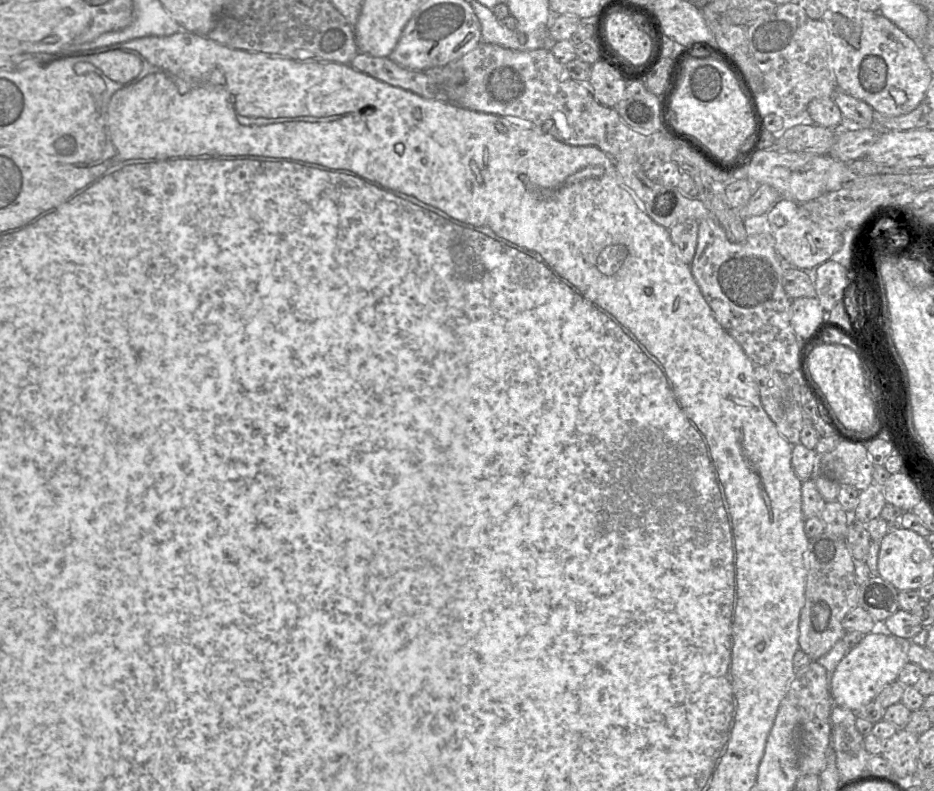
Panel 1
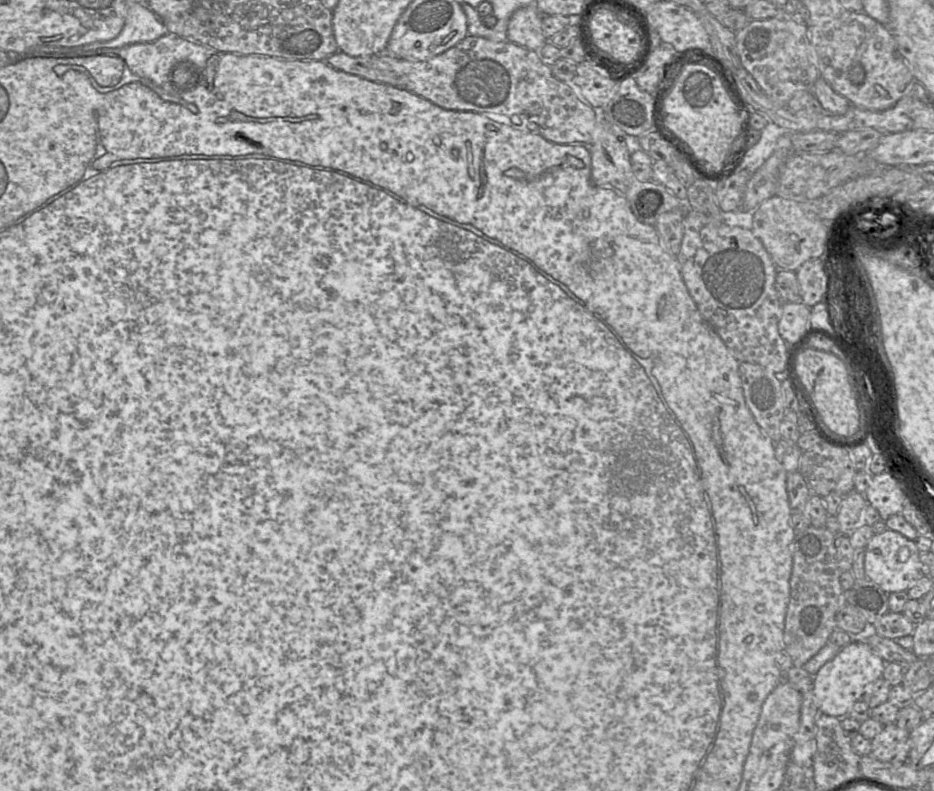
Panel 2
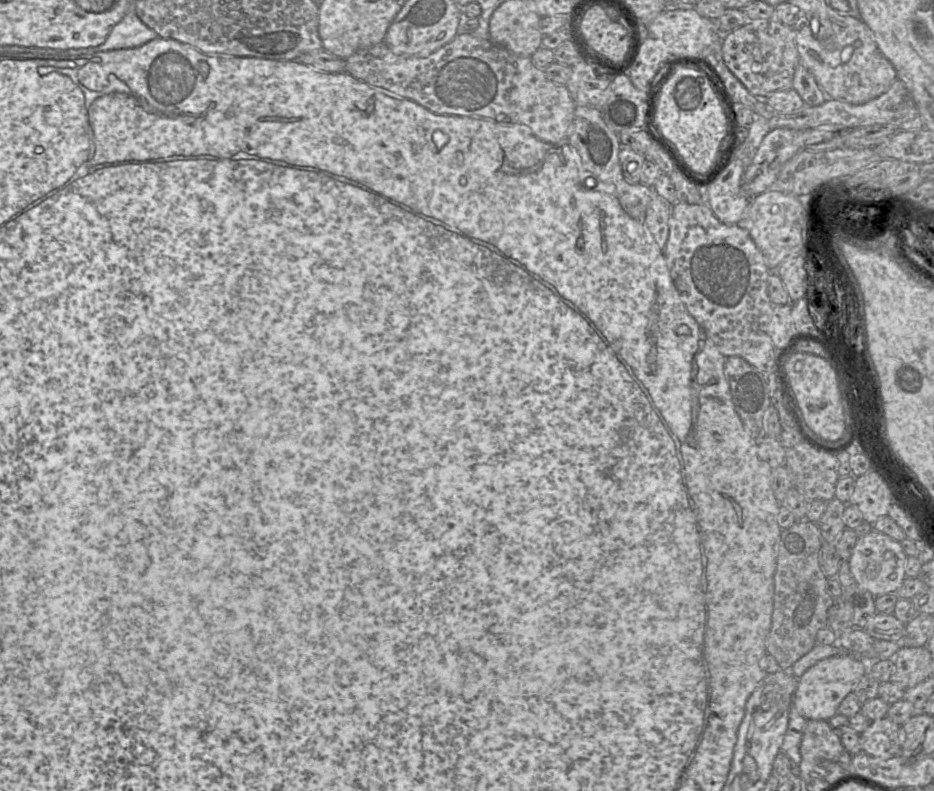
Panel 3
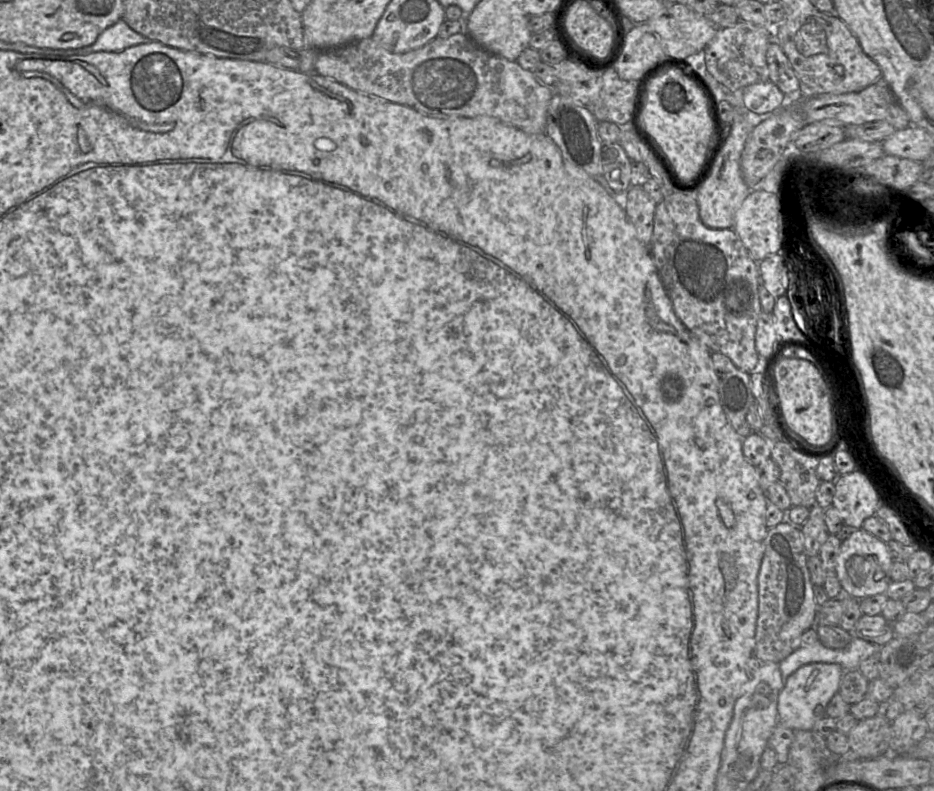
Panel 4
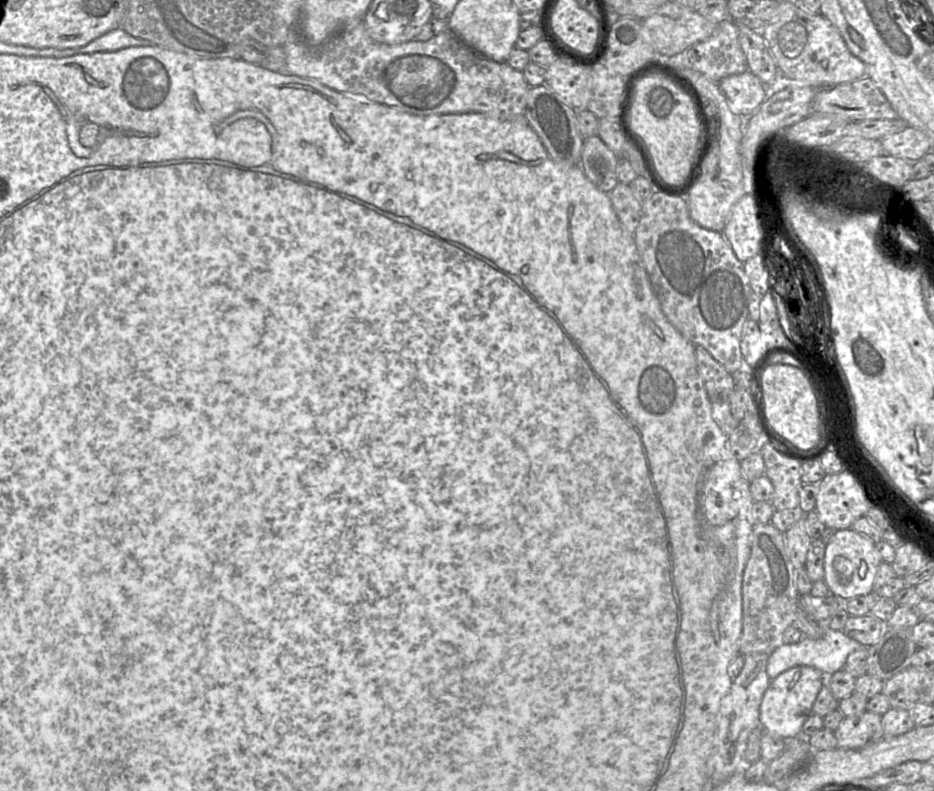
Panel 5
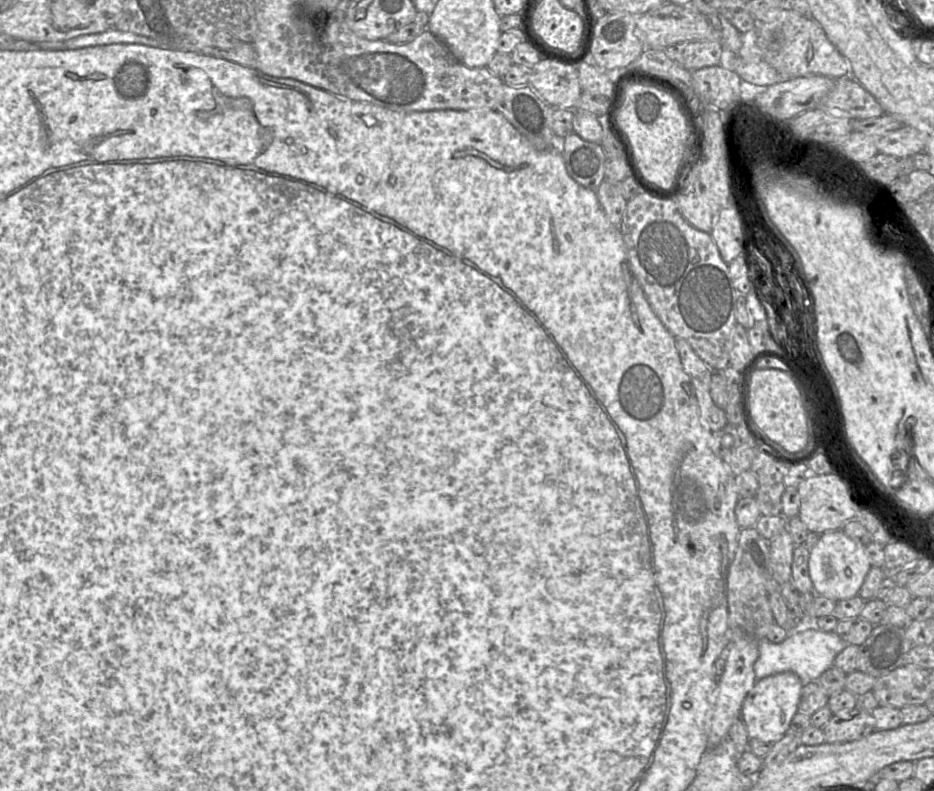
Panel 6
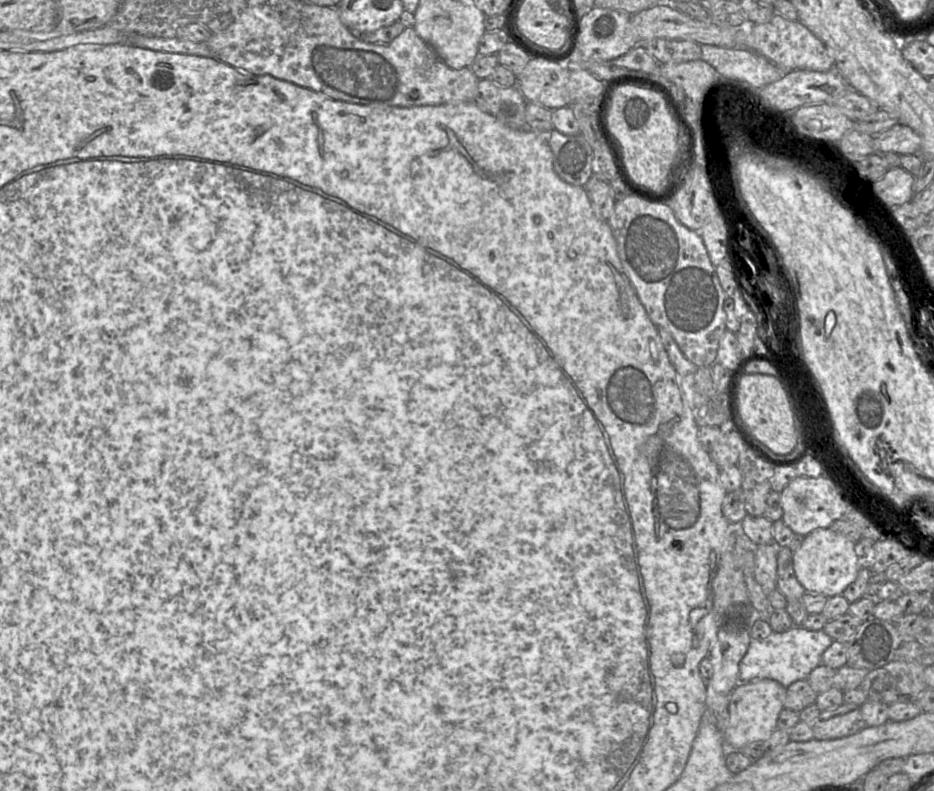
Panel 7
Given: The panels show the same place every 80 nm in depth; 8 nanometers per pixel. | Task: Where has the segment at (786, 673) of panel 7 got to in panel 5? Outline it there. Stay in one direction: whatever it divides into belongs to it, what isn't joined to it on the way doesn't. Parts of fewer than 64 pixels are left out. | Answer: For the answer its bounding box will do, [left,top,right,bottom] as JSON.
[766,630,865,679]

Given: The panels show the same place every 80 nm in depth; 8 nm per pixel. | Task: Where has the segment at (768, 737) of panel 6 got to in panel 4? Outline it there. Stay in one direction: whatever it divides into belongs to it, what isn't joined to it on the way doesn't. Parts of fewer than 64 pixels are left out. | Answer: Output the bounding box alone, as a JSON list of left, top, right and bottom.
[778,663,846,731]

